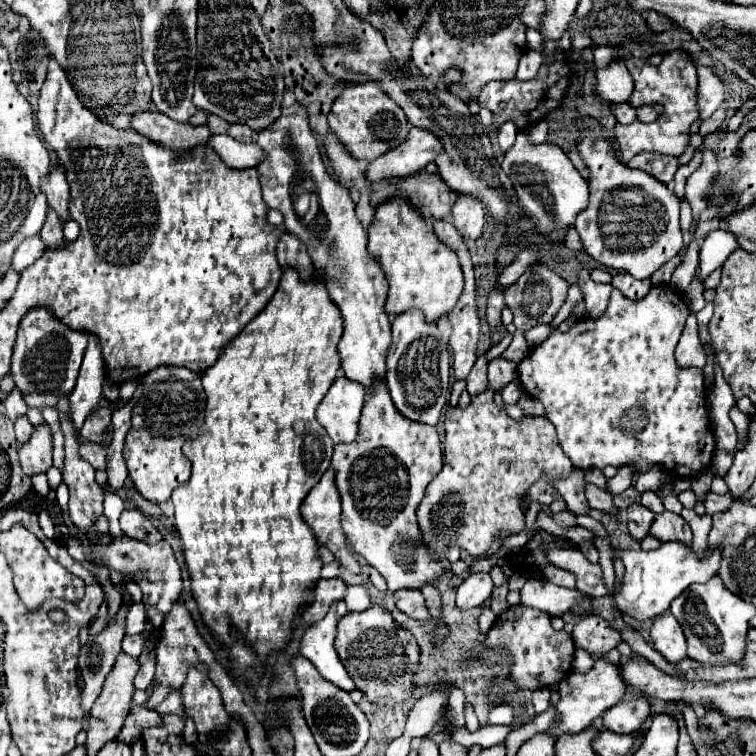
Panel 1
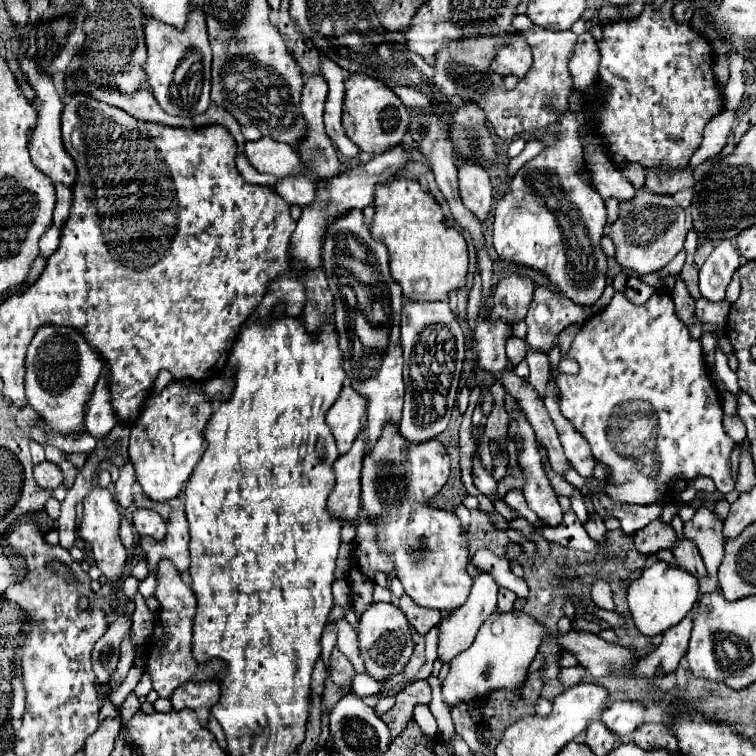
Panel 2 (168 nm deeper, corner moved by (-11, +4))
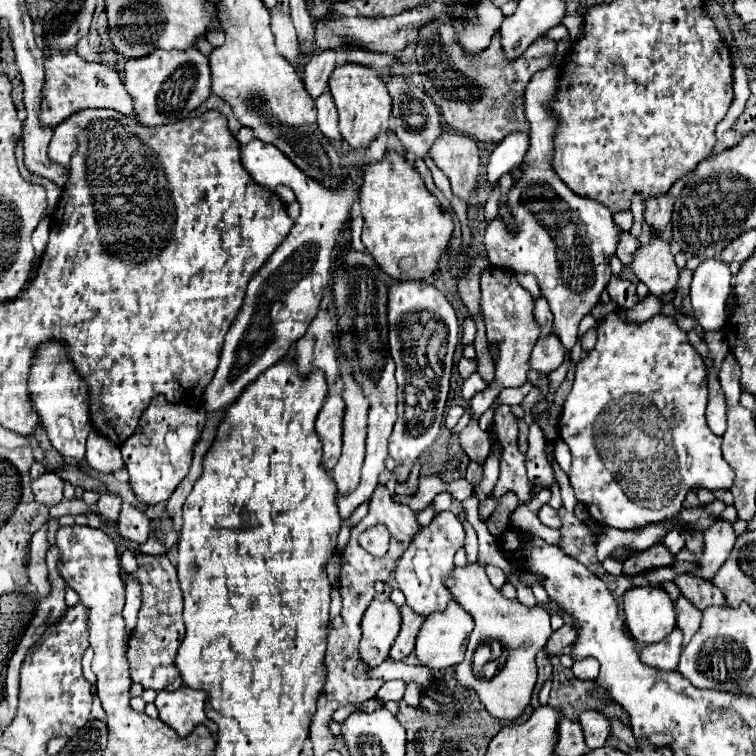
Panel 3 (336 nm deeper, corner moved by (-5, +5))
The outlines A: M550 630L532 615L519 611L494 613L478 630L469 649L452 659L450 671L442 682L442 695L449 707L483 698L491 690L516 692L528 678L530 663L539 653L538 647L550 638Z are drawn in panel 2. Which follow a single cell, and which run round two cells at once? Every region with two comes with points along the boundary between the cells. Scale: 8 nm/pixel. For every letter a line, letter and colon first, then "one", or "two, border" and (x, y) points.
A: one

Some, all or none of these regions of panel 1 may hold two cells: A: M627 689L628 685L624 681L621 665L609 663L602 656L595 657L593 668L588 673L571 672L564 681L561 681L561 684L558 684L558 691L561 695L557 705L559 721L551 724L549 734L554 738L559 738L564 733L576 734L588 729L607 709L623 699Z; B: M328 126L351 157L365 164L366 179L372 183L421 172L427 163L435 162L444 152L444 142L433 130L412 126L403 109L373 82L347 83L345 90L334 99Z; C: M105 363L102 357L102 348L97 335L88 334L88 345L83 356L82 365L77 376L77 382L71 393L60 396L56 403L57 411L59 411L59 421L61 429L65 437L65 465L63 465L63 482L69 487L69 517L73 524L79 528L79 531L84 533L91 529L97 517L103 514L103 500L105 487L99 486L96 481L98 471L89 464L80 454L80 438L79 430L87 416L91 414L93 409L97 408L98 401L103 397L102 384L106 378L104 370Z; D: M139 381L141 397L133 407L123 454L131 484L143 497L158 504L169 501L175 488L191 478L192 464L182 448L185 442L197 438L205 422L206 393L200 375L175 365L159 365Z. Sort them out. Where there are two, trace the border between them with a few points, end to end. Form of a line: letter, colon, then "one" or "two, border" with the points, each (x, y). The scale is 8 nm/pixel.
A: one
B: two, border (411, 125), (407, 136), (397, 146), (389, 149), (365, 165)
C: two, border (68, 394), (69, 415), (72, 423), (78, 430)
D: one

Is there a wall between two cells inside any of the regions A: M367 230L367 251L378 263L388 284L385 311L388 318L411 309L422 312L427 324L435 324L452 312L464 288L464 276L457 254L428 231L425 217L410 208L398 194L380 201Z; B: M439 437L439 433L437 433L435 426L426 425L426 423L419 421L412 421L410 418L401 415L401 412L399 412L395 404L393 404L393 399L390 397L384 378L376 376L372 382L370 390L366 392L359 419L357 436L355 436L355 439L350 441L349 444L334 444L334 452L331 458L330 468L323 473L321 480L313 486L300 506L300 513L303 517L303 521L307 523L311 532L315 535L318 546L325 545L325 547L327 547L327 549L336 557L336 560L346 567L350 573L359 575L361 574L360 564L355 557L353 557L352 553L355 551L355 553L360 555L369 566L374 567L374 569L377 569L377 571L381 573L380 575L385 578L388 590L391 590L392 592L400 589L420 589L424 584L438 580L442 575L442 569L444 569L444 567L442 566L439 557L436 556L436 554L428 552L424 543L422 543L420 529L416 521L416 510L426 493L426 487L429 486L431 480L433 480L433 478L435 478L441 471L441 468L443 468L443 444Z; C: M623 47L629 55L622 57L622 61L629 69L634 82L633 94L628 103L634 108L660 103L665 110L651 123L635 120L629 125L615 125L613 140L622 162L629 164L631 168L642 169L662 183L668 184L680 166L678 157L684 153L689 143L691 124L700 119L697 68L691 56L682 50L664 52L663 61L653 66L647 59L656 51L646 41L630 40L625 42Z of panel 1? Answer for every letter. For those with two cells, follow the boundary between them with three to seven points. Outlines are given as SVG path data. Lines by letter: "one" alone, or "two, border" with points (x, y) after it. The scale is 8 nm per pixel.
A: one
B: two, border (330, 468), (333, 470), (333, 484), (341, 504), (340, 526), (345, 542), (352, 551)
C: two, border (677, 157), (673, 154), (642, 151), (628, 163)

